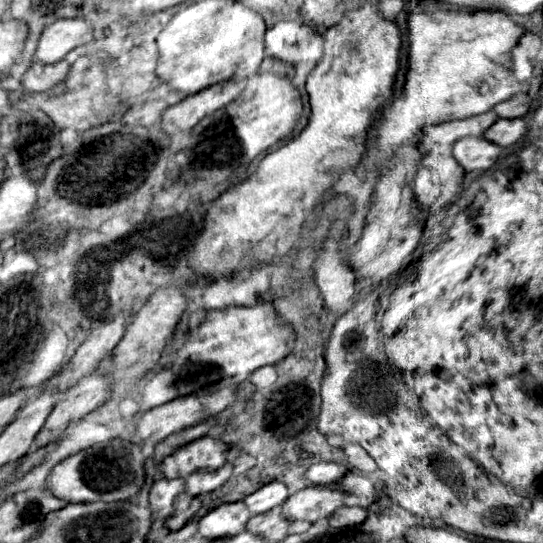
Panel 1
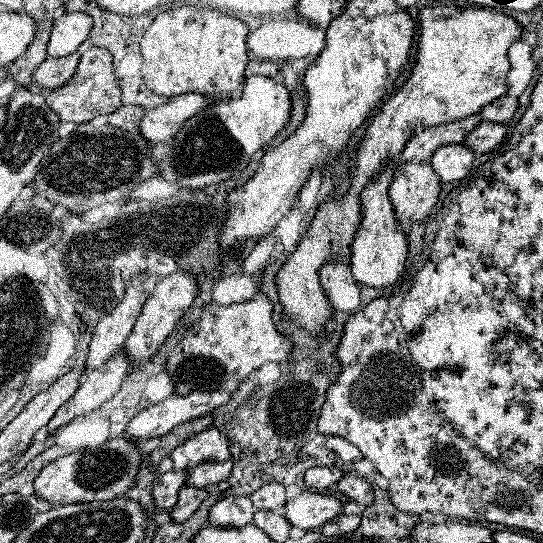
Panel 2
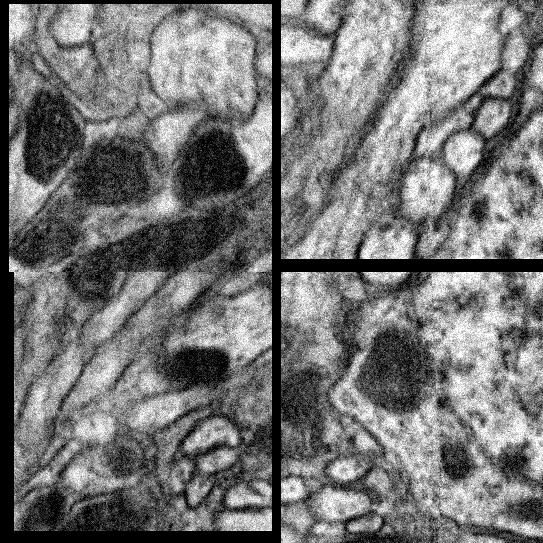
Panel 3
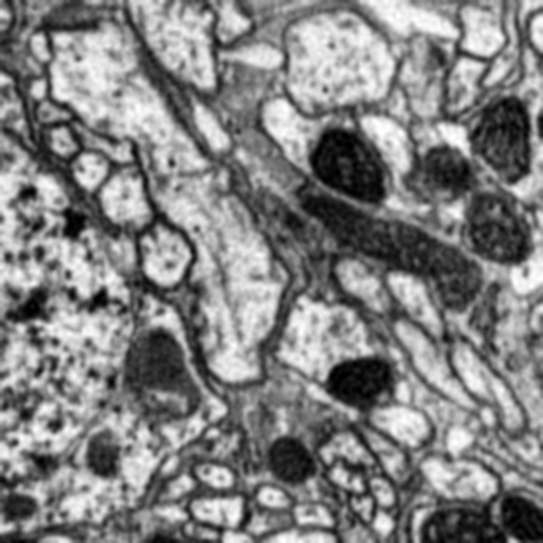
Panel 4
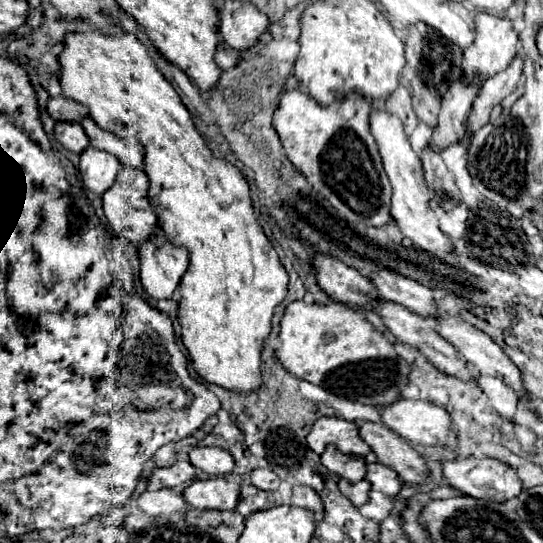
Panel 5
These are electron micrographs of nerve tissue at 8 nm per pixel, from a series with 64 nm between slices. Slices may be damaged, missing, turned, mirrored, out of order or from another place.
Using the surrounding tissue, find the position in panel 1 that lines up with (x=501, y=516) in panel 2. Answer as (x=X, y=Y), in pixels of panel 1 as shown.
(x=496, y=531)

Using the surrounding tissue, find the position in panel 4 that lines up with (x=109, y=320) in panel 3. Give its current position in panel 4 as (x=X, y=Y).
(x=436, y=331)

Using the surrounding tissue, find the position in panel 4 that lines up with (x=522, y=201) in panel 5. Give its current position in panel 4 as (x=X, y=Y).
(x=522, y=176)

